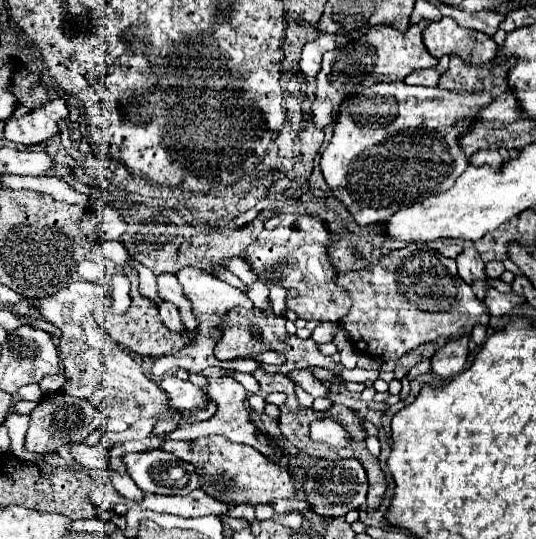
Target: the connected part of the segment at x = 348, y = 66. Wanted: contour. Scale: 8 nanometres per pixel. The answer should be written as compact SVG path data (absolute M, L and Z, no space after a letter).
M420 21L416 25L410 25L406 31L398 31L396 27L390 27L390 25L378 25L378 27L372 27L358 41L352 41L346 47L328 51L322 59L322 69L316 77L318 87L316 87L316 99L312 103L314 123L318 123L318 127L324 129L334 119L334 115L338 113L338 105L346 97L358 95L372 83L404 81L404 77L416 69L436 67L438 59L432 57L426 51L426 45L422 43L422 31L428 25L430 21Z

